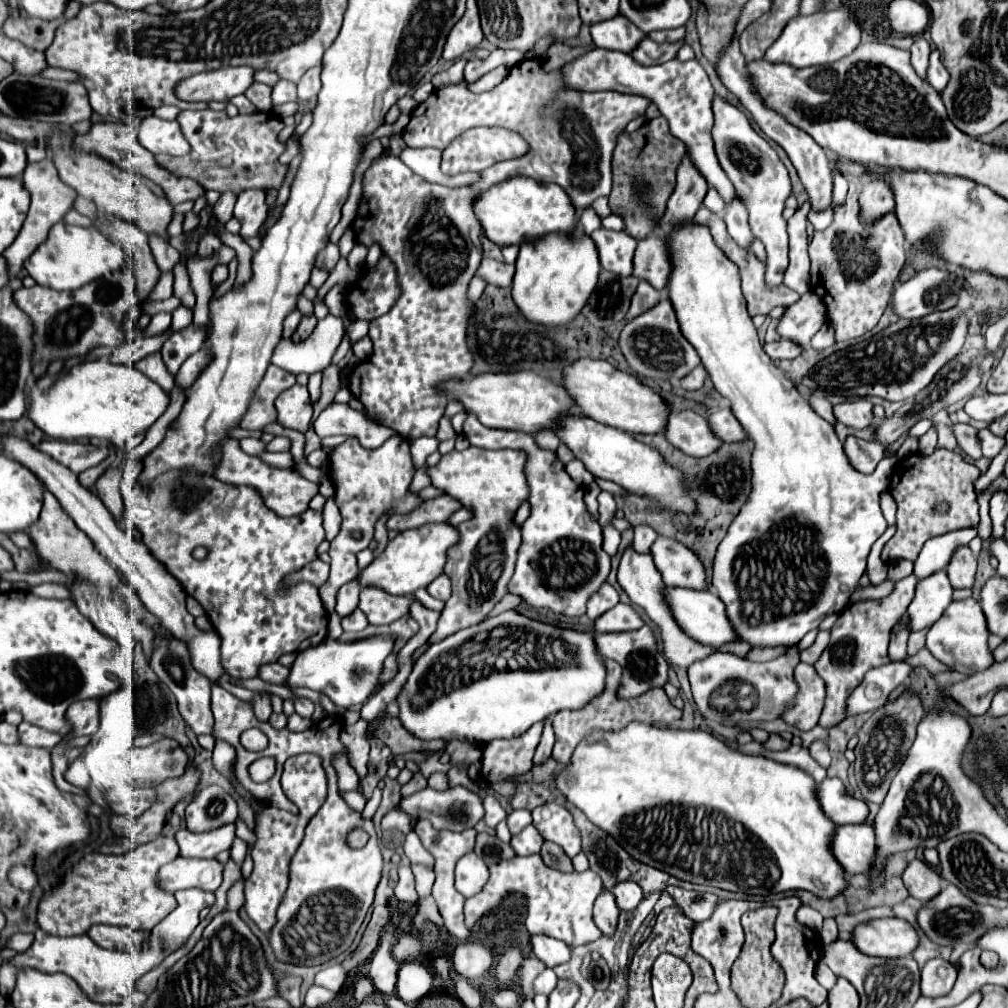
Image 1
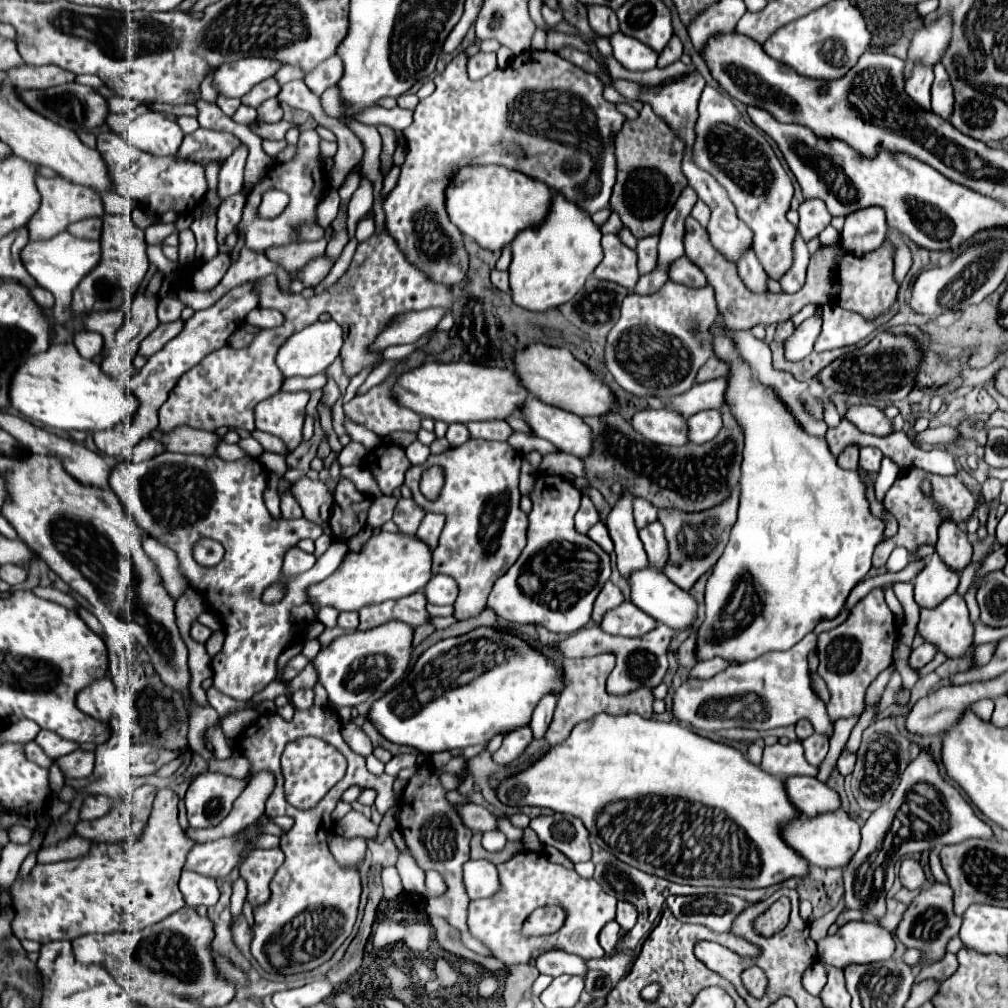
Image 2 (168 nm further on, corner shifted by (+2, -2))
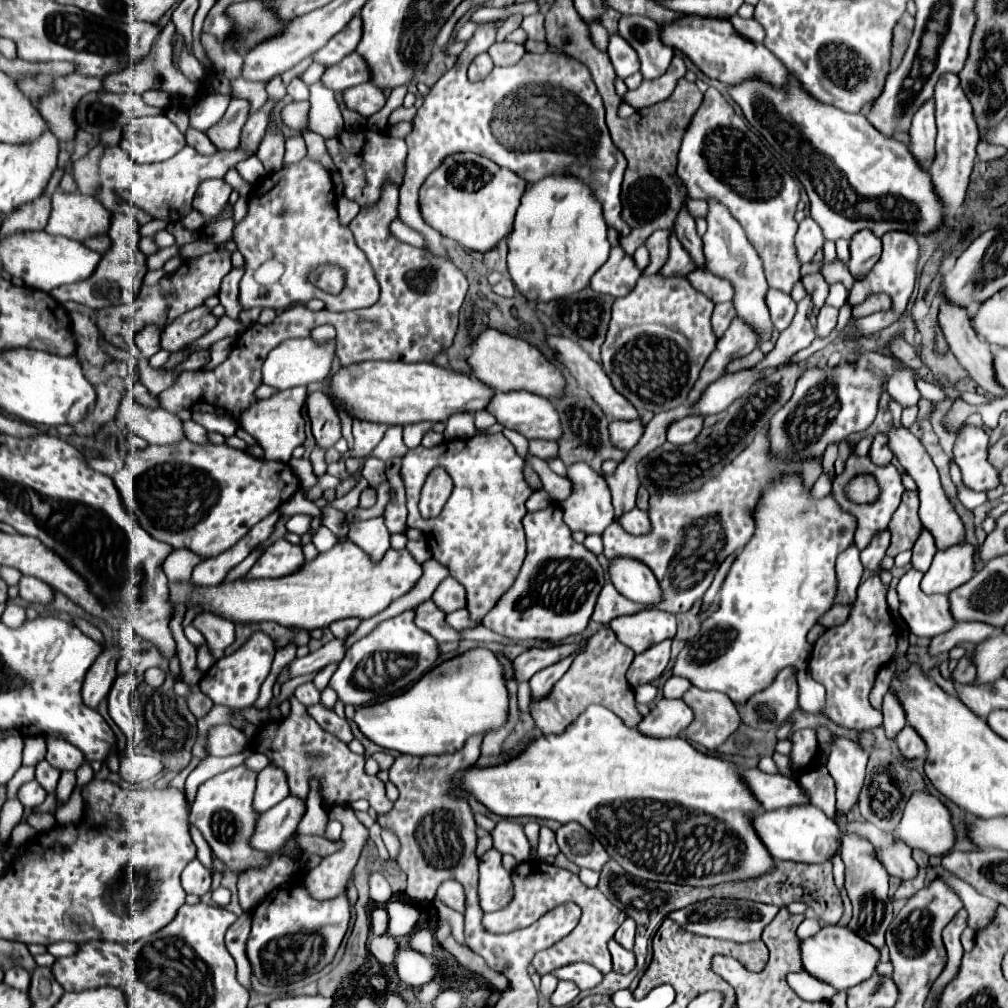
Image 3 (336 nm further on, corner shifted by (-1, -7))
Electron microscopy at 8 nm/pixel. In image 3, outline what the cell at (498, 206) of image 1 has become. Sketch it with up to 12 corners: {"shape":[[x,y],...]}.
{"shape":[[452,154],[420,188],[424,222],[486,252],[510,234],[526,184]]}

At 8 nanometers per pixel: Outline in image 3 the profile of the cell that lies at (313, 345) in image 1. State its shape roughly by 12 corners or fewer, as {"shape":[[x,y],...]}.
{"shape":[[286,340],[268,354],[262,384],[276,390],[330,376],[334,340]]}

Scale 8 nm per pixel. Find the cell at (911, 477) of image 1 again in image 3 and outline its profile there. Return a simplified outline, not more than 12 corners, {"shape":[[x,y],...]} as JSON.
{"shape":[[904,492],[888,524],[888,556],[912,550],[922,530],[918,494]]}

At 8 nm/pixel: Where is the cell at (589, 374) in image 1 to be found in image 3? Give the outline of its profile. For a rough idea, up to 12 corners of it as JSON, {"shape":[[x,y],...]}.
{"shape":[[500,330],[468,364],[492,390],[560,398],[566,382],[534,346]]}

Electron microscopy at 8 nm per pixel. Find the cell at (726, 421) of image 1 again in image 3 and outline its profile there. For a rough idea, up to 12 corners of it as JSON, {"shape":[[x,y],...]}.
{"shape":[[692,414],[668,426],[670,444],[692,442],[702,418]]}

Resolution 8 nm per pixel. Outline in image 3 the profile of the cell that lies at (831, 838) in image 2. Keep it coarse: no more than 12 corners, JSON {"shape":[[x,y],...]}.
{"shape":[[812,804],[754,814],[774,860],[818,864],[840,848]]}

